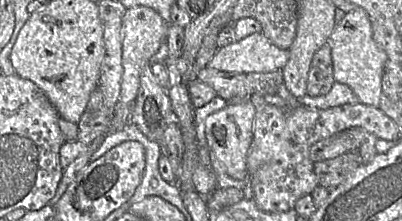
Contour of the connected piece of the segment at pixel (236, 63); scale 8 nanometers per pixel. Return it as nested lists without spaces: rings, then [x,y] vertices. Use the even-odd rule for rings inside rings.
[[[263,32],[253,33],[217,50],[208,67],[231,73],[268,73],[283,70],[290,52],[274,45]]]

